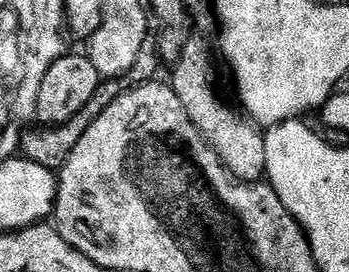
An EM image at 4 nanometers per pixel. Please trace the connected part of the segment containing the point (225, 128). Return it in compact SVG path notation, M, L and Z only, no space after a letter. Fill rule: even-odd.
M193 33L185 45L185 53L181 53L179 62L172 71L175 72L172 73L171 79L169 78L169 85L177 93L177 97L181 97L181 105L185 105L185 113L189 113L189 121L197 125L197 129L205 137L208 145L215 150L217 157L225 165L225 169L243 183L260 182L267 173L264 132L252 123L250 118L245 117L238 106L230 107L223 100L223 95L219 92L219 71L215 68L215 55L211 52L210 37Z

